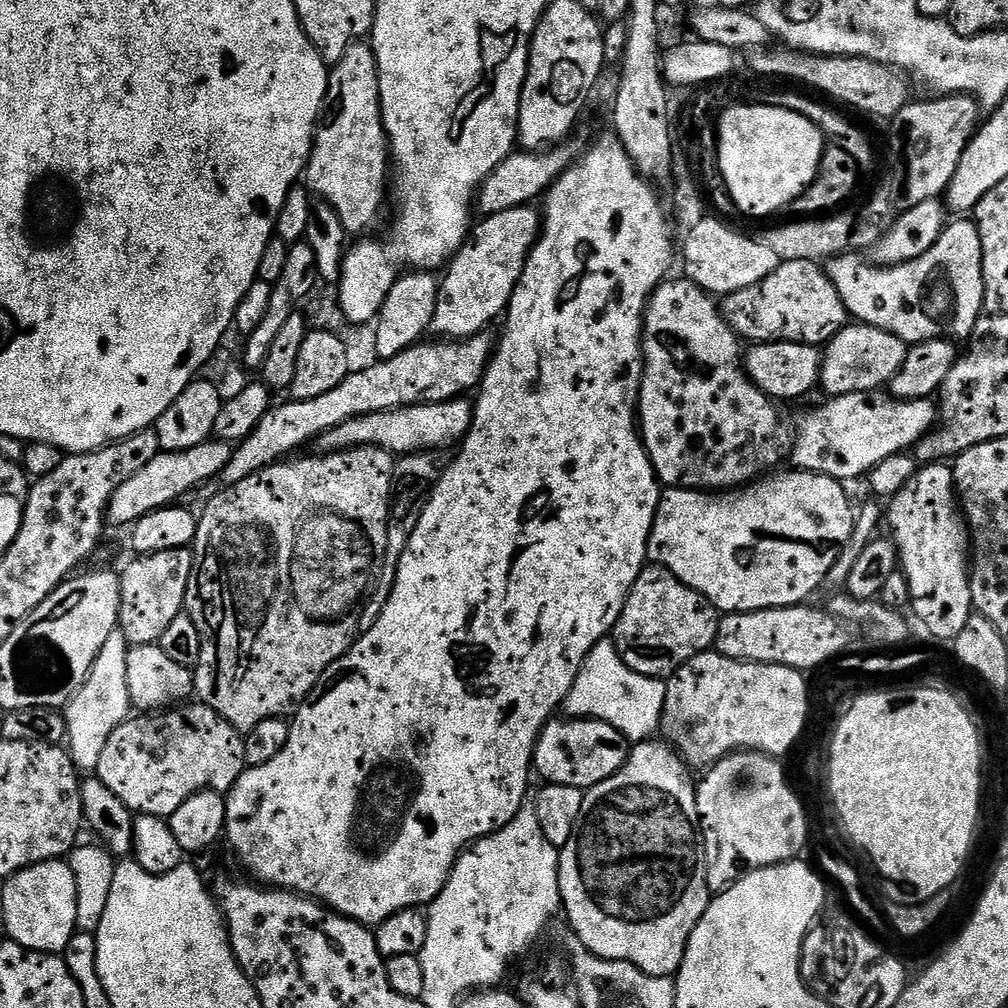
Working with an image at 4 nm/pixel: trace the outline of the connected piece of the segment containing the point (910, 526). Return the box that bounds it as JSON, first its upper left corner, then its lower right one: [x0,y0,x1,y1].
[886,462,974,642]

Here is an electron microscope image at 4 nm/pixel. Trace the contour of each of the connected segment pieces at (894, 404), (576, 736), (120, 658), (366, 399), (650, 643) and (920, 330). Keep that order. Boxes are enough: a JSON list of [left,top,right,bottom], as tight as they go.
[[790,390,938,482],[534,718,629,789],[63,630,132,766],[195,330,494,502],[610,566,721,678],[826,218,984,346]]

